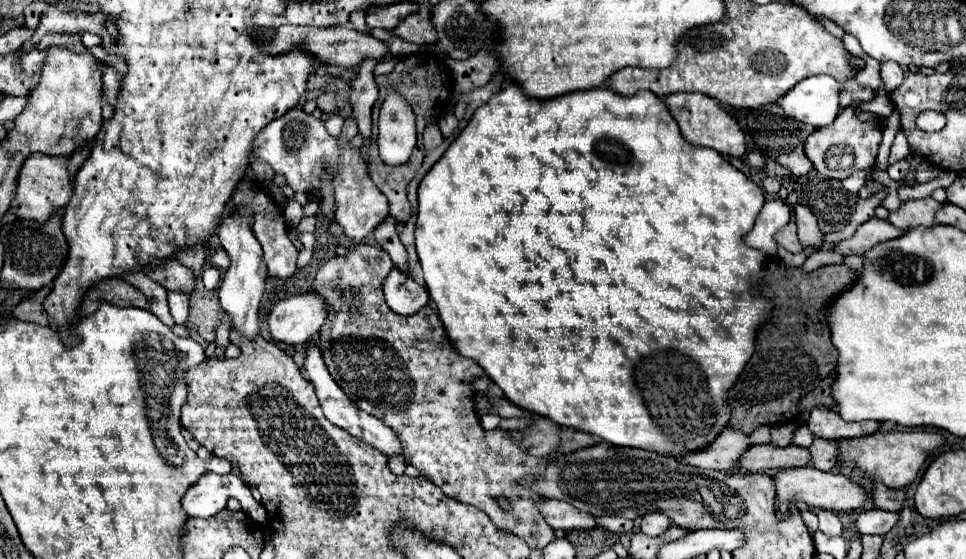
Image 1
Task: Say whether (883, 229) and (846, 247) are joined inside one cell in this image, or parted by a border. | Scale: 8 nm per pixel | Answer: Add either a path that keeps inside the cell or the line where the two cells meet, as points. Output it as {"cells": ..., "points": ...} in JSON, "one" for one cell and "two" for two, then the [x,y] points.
{"cells":"one","points":[[863,236]]}

